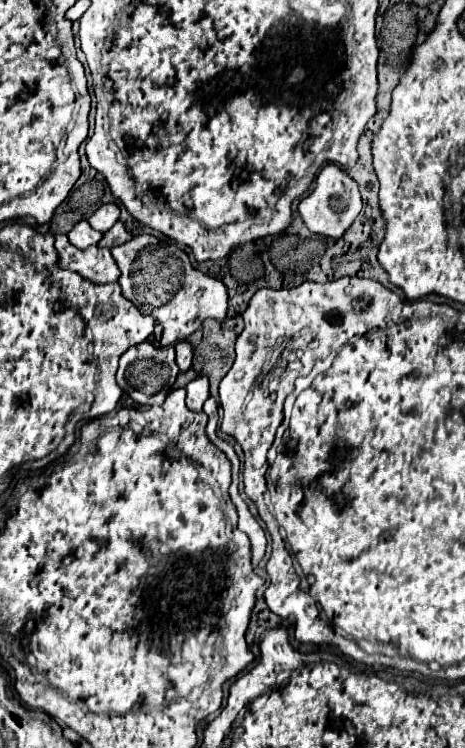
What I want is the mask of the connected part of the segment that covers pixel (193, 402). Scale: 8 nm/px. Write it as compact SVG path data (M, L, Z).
M208 377L194 379L192 383L186 385L186 391L188 391L188 397L186 397L188 409L190 411L202 411L204 401L210 397L210 393L208 393Z

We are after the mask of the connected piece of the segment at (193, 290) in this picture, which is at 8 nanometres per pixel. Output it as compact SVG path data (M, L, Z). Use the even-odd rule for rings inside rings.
M182 255L182 283L178 283L178 291L174 291L174 295L170 295L170 299L166 299L162 307L154 307L154 311L148 313L164 327L160 343L162 347L168 347L192 335L202 325L204 319L224 319L226 307L228 307L228 293L224 283L200 273L190 265L188 255Z

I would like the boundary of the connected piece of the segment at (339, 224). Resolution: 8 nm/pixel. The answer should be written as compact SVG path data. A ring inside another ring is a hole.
M328 163L318 173L314 191L308 197L304 197L298 205L298 213L304 219L304 223L308 225L308 229L316 235L324 235L324 237L332 237L332 239L340 239L348 231L348 227L358 217L360 209L362 209L362 199L360 199L356 181L334 163Z

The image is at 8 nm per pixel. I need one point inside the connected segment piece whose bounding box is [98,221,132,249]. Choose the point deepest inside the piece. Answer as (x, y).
(116, 235)

